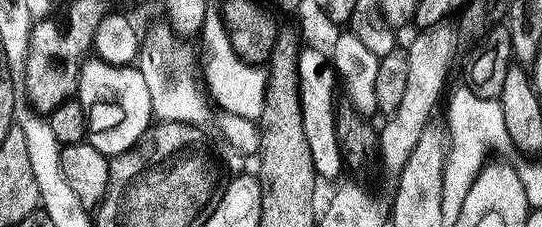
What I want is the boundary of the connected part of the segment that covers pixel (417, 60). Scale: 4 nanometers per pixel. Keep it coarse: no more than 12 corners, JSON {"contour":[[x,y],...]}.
{"contour":[[450,25],[408,47],[404,102],[376,139],[382,167],[401,175],[457,54]]}

